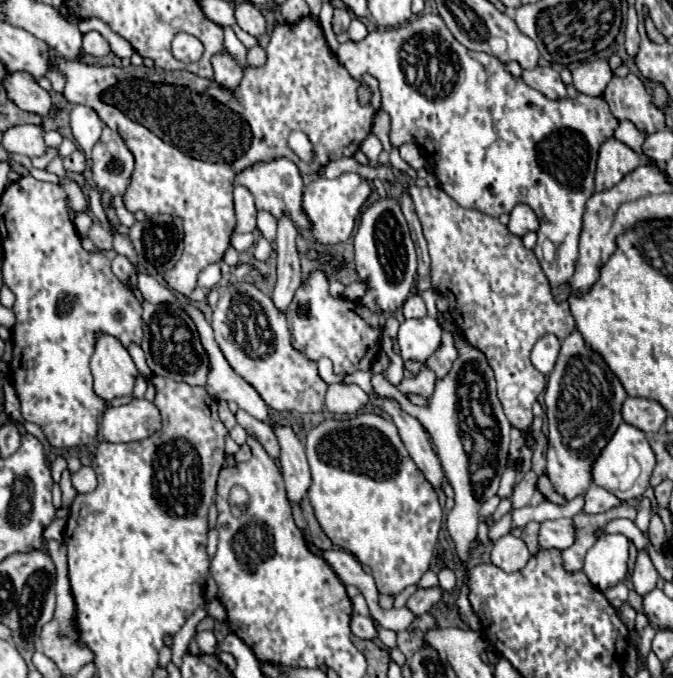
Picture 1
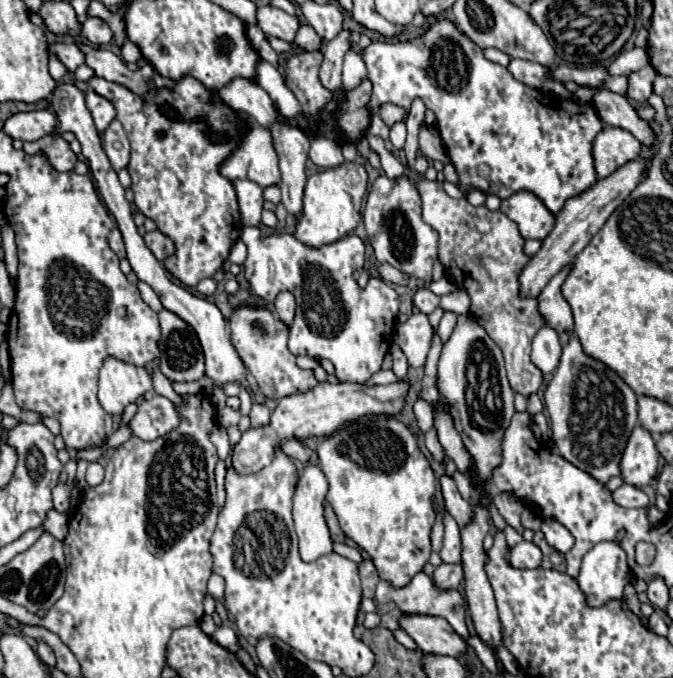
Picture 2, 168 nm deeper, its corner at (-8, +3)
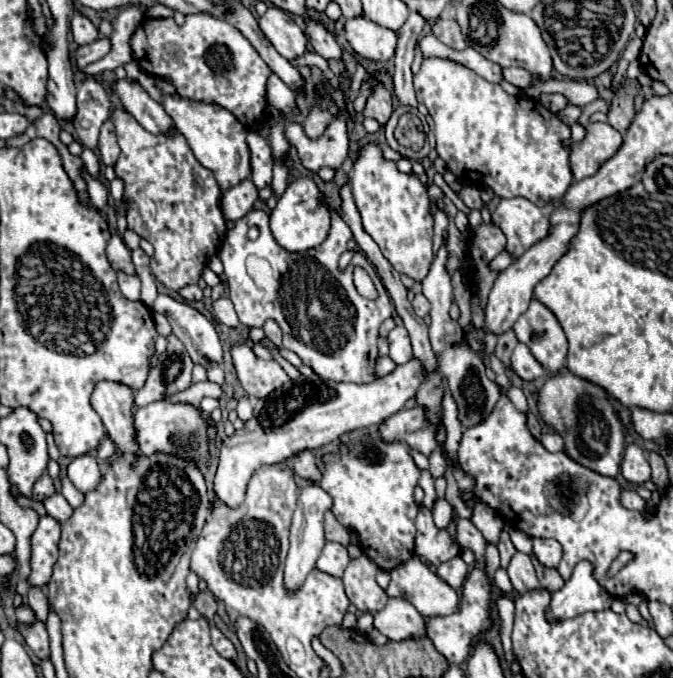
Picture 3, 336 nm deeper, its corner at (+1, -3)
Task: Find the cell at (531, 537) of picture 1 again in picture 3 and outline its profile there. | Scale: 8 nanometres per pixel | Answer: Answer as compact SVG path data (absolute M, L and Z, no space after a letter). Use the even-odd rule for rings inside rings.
M533 558L533 564L535 564L535 570L537 570L539 582L541 582L541 586L543 586L545 590L555 592L555 590L559 590L559 588L565 584L565 582L563 582L563 578L559 576L559 572L557 572L557 570L541 566L541 564L539 564L535 558Z

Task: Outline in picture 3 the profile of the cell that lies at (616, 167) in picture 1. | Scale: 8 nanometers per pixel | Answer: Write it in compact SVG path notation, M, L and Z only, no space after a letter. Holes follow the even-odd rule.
M589 122L585 126L585 138L571 146L569 166L575 180L593 176L603 160L609 160L619 146L623 136L607 122Z

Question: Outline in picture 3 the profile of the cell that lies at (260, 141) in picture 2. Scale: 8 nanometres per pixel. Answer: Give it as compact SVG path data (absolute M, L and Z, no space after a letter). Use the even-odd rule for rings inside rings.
M129 62L125 66L125 70L127 70L127 80L137 82L153 100L157 100L167 110L167 114L173 118L177 130L187 138L197 160L215 174L215 180L221 188L221 192L227 192L229 188L233 188L235 184L239 184L241 180L251 176L249 148L245 144L247 128L243 128L243 124L239 124L235 120L235 116L231 116L231 112L227 112L225 108L215 106L215 104L195 102L195 100L177 96L177 94L173 94L173 96L165 94L161 88L157 88L157 84L153 82L153 76L143 72L137 62Z

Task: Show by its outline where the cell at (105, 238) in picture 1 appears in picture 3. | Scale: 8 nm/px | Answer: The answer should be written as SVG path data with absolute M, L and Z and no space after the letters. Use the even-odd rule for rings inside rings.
M113 234L111 240L109 240L107 258L109 258L109 262L115 270L123 270L129 276L135 274L135 266L131 262L131 250L125 246L125 242L121 240L119 234Z

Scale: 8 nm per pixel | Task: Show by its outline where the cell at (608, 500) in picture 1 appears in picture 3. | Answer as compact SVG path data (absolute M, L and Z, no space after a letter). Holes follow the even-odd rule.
M623 490L621 494L621 504L629 510L645 510L647 500L643 500L635 490Z

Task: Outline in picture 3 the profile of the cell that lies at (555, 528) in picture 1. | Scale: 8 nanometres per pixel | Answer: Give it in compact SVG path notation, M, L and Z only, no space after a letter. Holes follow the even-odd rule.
M533 540L533 554L545 568L557 568L561 562L561 544L557 540Z

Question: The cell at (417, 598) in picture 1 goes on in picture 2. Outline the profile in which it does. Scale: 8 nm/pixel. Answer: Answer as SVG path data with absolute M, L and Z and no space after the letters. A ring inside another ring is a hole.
M440 564L434 568L432 580L438 590L456 590L462 584L462 566L460 564Z

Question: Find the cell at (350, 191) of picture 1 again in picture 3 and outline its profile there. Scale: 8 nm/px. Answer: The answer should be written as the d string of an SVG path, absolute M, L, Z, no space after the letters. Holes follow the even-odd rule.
M295 178L283 196L277 200L277 206L271 210L271 234L277 244L289 252L303 252L319 246L327 238L327 228L331 224L331 212L321 202L321 190L311 178Z

